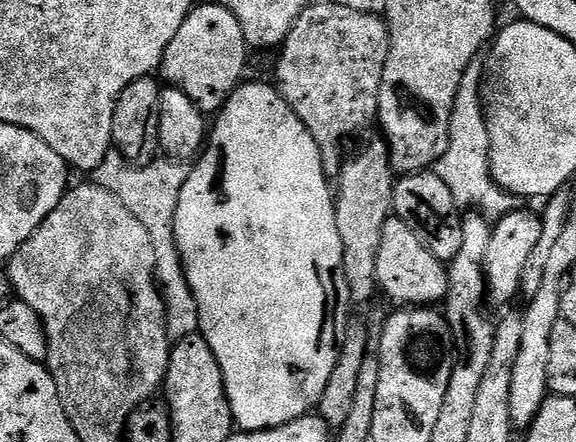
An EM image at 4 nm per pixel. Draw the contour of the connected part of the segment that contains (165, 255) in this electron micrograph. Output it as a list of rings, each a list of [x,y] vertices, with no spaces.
[[[115,148],[109,150],[94,172],[96,185],[106,188],[106,192],[114,192],[114,196],[118,196],[118,200],[122,200],[122,204],[126,204],[126,208],[130,208],[134,216],[138,216],[146,232],[150,232],[156,261],[156,285],[160,287],[160,295],[166,308],[168,337],[173,343],[200,329],[198,304],[194,300],[194,292],[188,283],[188,274],[184,271],[184,261],[180,258],[174,236],[178,196],[182,196],[188,172],[189,167],[176,160],[157,160],[145,166],[131,166]]]

